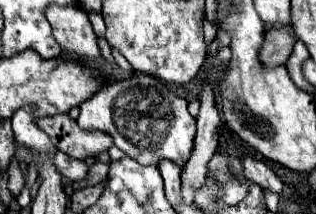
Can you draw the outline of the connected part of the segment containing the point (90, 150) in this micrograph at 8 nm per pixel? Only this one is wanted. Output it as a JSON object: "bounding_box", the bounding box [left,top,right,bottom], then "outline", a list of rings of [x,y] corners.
{"bounding_box":[36,115,114,161],"outline":[[[54,115],[36,119],[36,125],[50,137],[58,151],[66,153],[72,159],[84,161],[86,157],[96,157],[102,151],[108,151],[114,143],[108,133],[102,131],[84,131],[68,115]]]}

